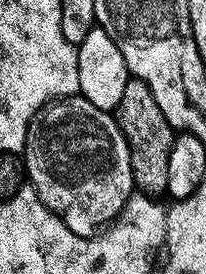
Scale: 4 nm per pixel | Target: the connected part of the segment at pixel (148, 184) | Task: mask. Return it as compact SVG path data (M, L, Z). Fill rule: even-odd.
M129 79L126 94L116 111L117 121L132 148L135 185L149 196L165 195L169 184L169 156L176 134L169 125L153 93L144 81Z

